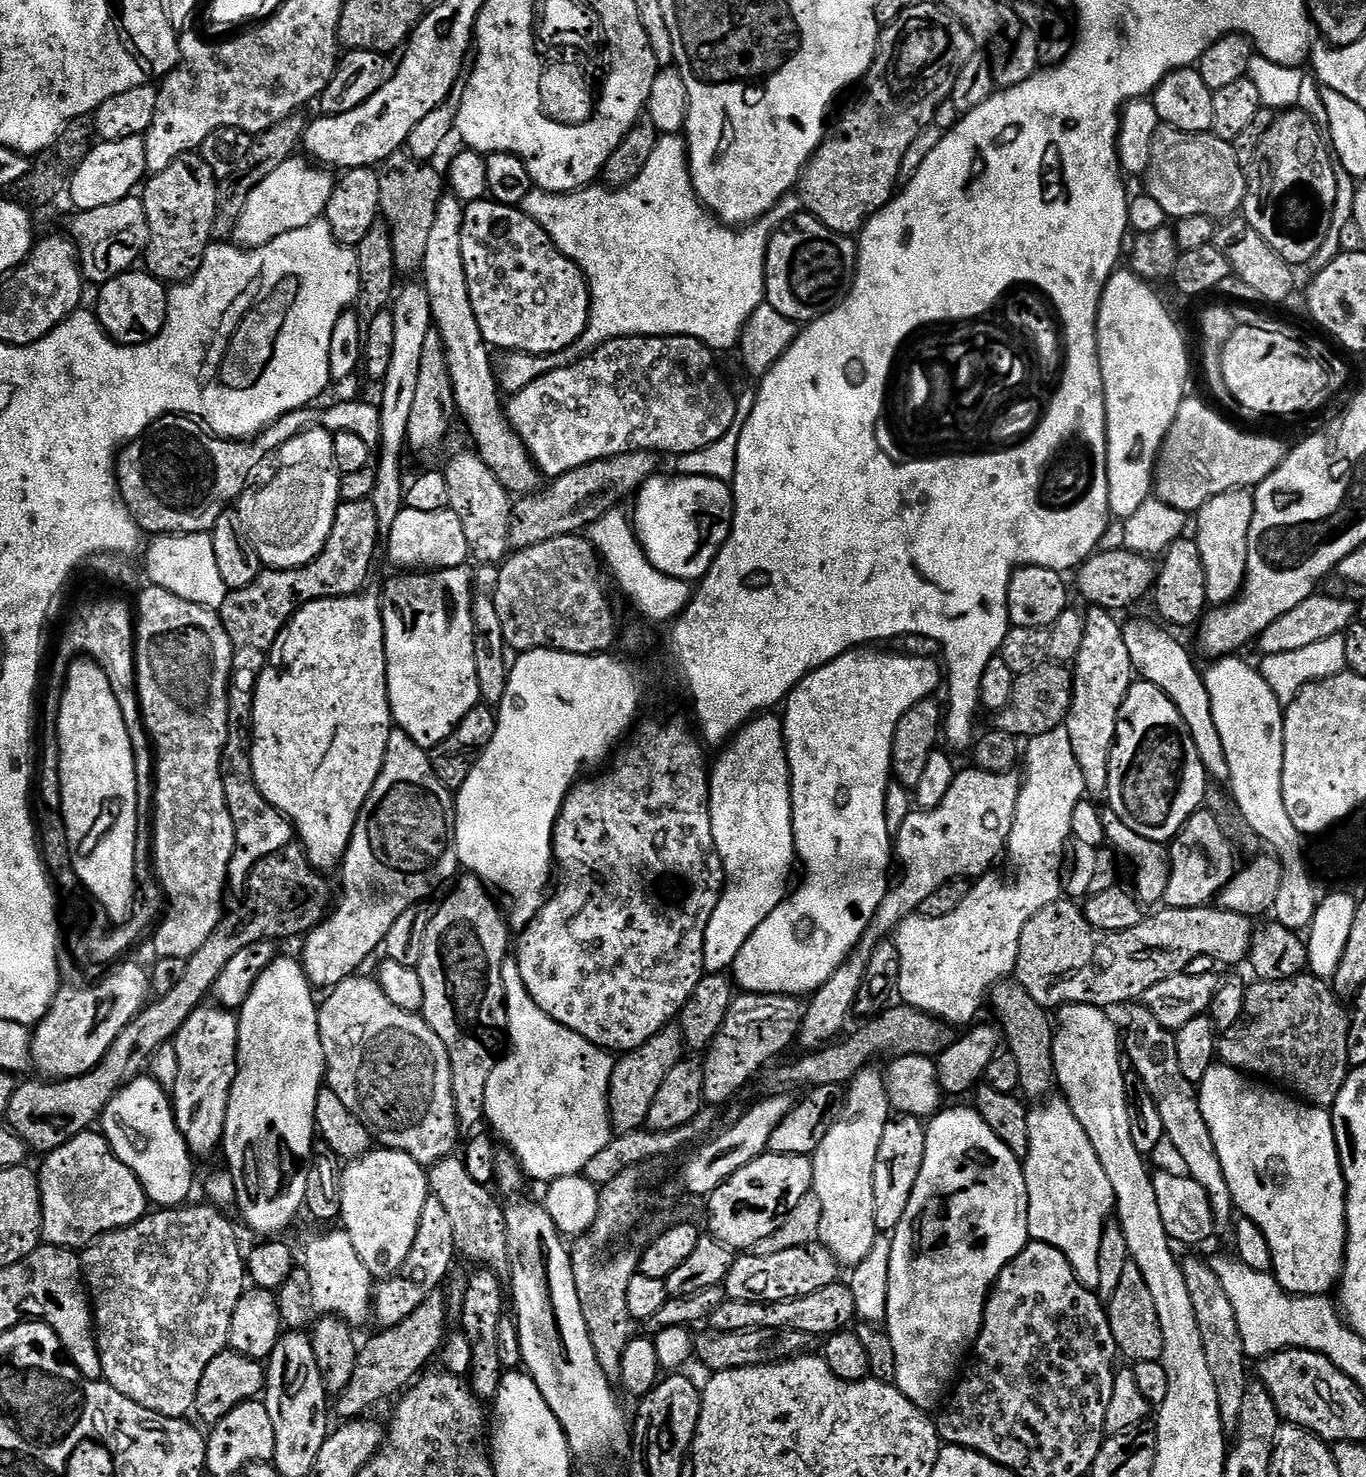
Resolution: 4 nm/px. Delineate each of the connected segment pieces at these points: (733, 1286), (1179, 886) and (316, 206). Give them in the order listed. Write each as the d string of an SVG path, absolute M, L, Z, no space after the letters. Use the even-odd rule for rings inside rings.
M819 1242L806 1246L794 1246L794 1250L781 1250L778 1254L737 1255L730 1274L726 1274L722 1285L727 1299L738 1302L773 1304L806 1298L806 1294L818 1294L818 1290L837 1283L841 1279L842 1265L825 1244Z
M1201 810L1193 814L1170 841L1170 878L1163 903L1169 908L1202 908L1211 905L1238 871L1237 853L1222 834L1215 814Z
M300 154L292 156L263 182L258 182L254 190L250 190L240 206L240 217L232 231L231 243L245 250L261 248L282 234L290 234L290 230L310 226L310 222L324 216L333 187L334 176L327 167L317 166L311 159Z

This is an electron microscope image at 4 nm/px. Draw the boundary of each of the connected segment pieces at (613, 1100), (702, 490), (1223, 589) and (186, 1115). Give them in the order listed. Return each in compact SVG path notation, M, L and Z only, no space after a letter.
M669 1026L654 1034L654 1038L650 1038L642 1046L638 1046L632 1052L623 1053L616 1060L608 1091L608 1113L617 1133L636 1132L647 1125L650 1106L662 1087L662 1081L685 1056L684 1036L679 1027Z
M657 474L649 478L635 493L636 516L634 527L640 540L640 548L648 556L648 564L655 571L673 576L679 580L699 582L710 570L714 558L732 529L732 515L736 501L732 498L732 486L729 481L712 477Z
M1235 488L1226 494L1210 498L1195 513L1194 539L1198 554L1202 554L1202 566L1206 570L1206 594L1212 606L1232 603L1240 594L1248 569L1248 539L1250 522L1254 518L1254 496L1251 491Z
M201 1006L186 1018L174 1037L180 1078L174 1089L176 1125L193 1157L208 1156L221 1147L228 1099L236 1081L237 1013L219 1006Z

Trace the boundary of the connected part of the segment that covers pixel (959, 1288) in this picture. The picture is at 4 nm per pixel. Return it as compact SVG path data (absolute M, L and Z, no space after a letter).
M975 1107L947 1108L937 1112L927 1121L926 1158L922 1158L922 1174L918 1174L918 1182L914 1182L914 1194L910 1194L910 1206L906 1206L906 1214L902 1214L902 1222L898 1222L896 1231L891 1233L890 1290L886 1302L886 1331L890 1334L890 1342L894 1342L894 1358L898 1362L895 1385L903 1396L910 1398L910 1402L914 1402L914 1406L925 1410L933 1410L932 1408L936 1407L939 1409L942 1401L949 1395L966 1357L973 1351L976 1340L980 1337L986 1302L993 1286L996 1285L996 1279L1002 1274L1004 1267L1030 1242L1028 1191L1021 1157L1015 1156L1010 1146L1006 1146L1006 1142L1002 1142L1002 1138L998 1138L998 1134L994 1134L990 1126L986 1126L986 1122L976 1113Z

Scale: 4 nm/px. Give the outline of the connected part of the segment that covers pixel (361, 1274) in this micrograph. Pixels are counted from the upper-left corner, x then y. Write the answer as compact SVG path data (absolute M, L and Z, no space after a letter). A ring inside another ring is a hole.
M337 1230L314 1239L302 1262L312 1283L315 1313L340 1316L354 1328L359 1328L371 1319L374 1308L374 1278L366 1266L362 1265L347 1232Z

